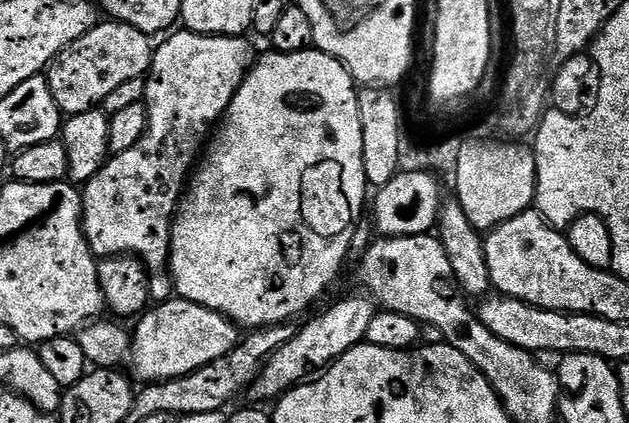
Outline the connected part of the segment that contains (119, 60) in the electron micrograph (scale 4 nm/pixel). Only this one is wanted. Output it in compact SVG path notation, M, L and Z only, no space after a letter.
M101 21L60 52L47 68L50 93L65 116L86 113L99 108L104 99L120 85L126 85L126 81L144 79L152 65L153 54L153 40L138 29L125 23Z

